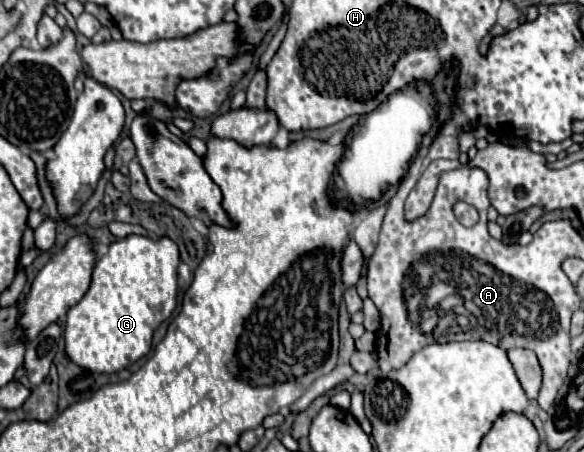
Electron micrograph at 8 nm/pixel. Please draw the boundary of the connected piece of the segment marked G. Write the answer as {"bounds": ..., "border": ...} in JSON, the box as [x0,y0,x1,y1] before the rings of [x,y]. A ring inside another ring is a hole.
{"bounds":[64,234,178,374],"border":[[[130,234],[112,242],[94,266],[90,290],[68,310],[64,328],[66,354],[86,370],[106,374],[146,356],[152,348],[154,330],[176,308],[178,264],[178,246],[166,236],[154,240]]]}

